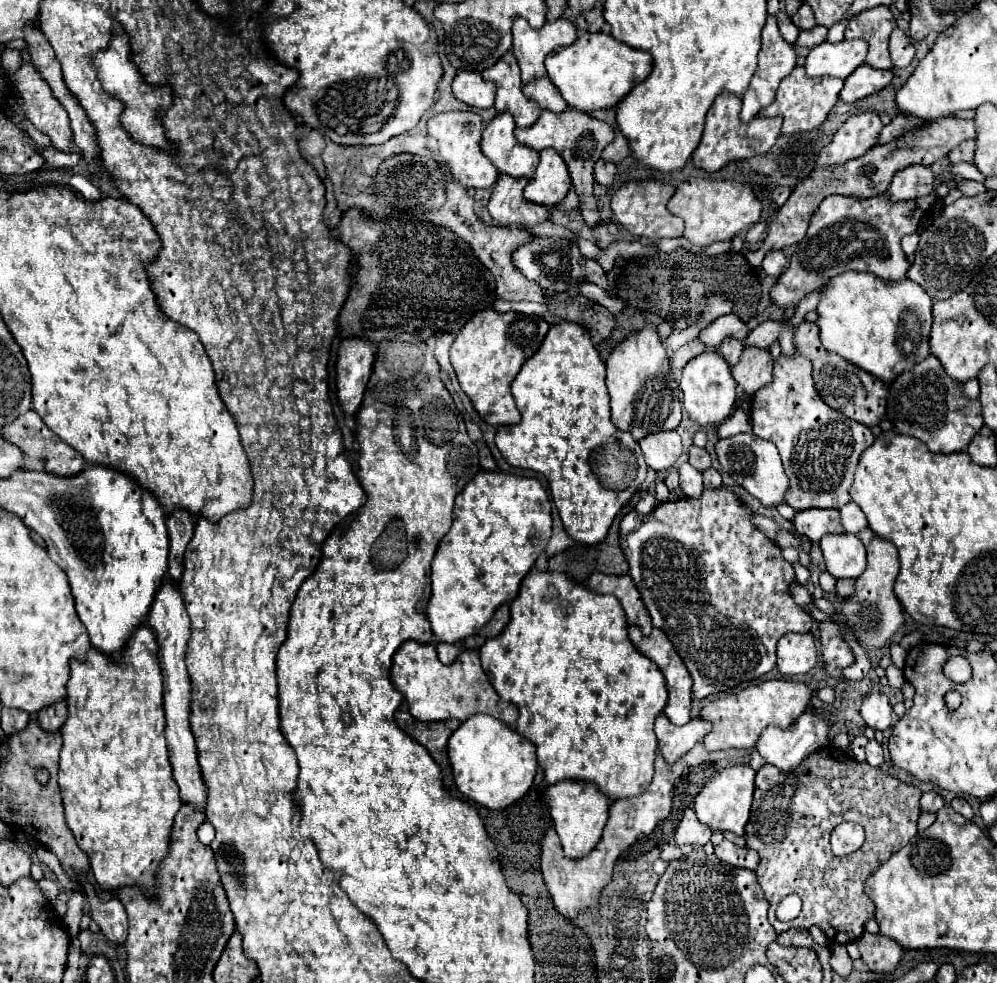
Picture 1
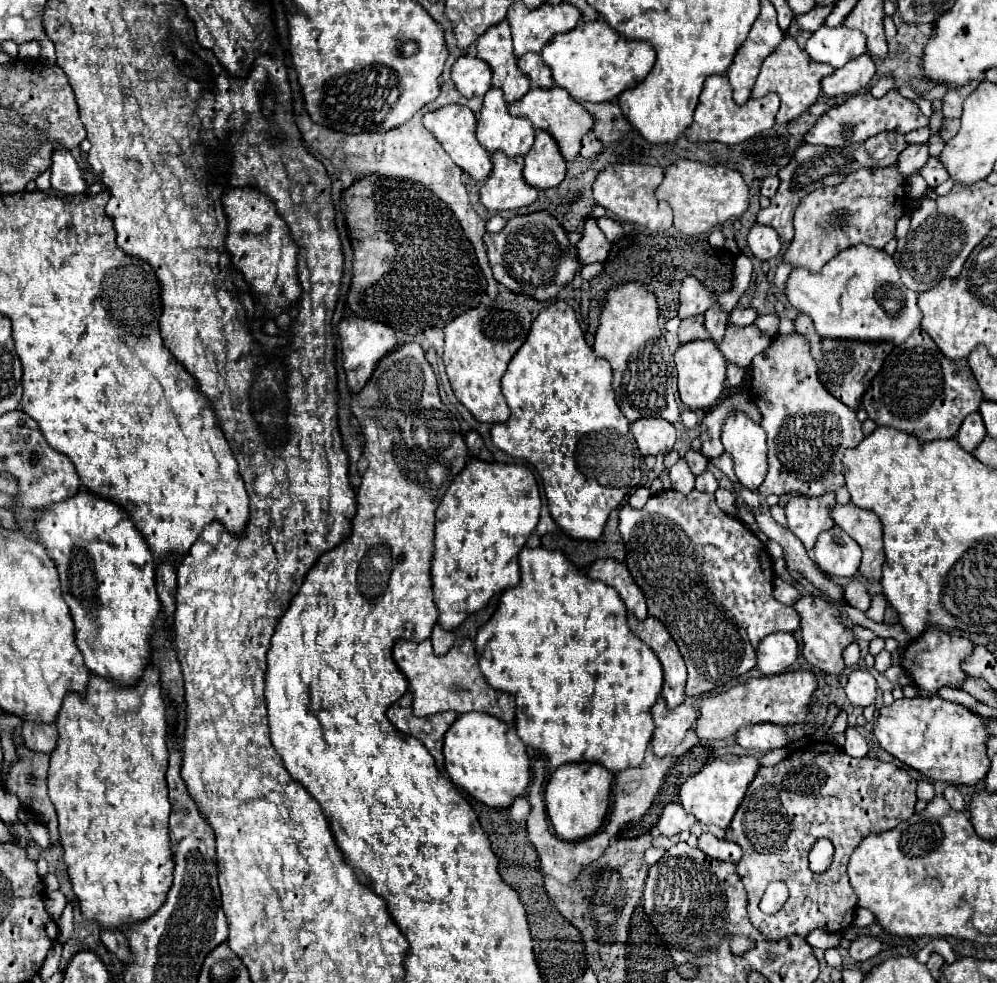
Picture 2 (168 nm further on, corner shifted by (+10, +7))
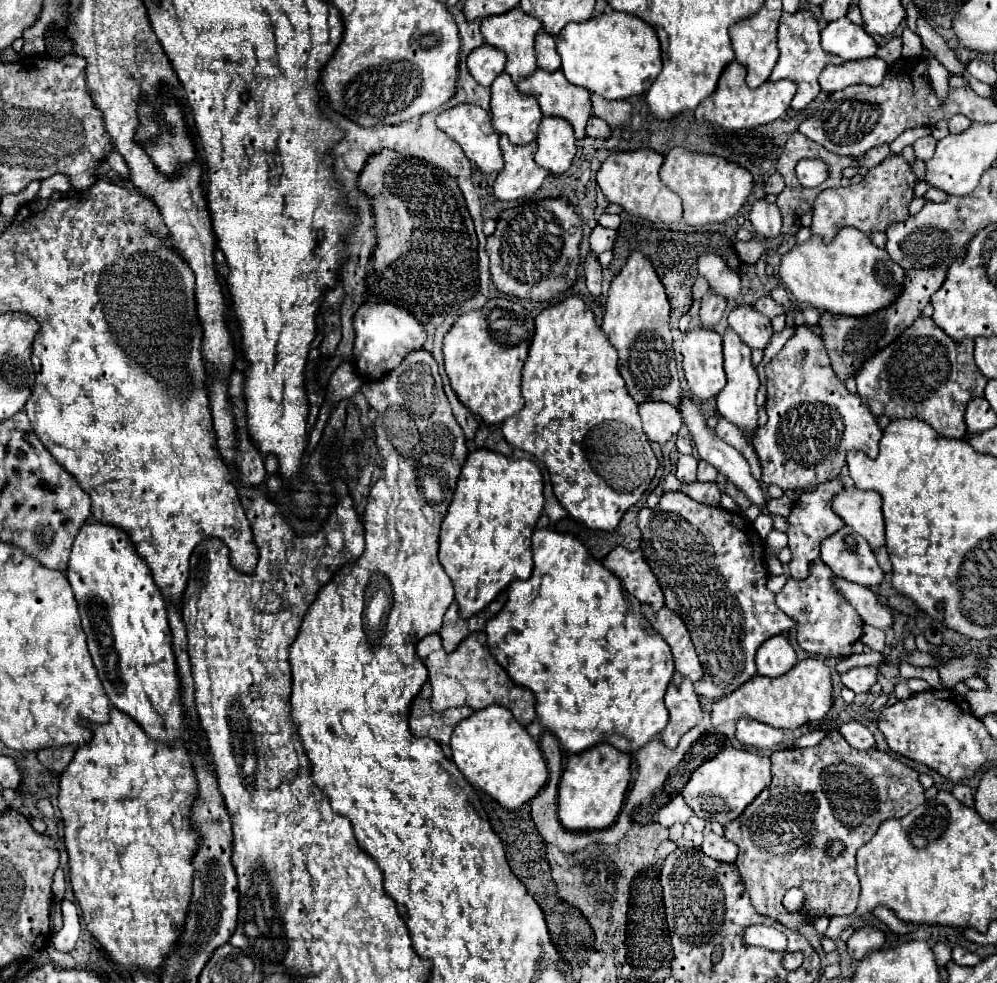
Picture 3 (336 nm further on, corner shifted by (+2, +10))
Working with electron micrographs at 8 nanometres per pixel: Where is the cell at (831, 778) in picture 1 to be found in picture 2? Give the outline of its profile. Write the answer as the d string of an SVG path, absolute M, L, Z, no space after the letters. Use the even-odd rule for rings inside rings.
M815 741L805 749L793 751L773 767L761 767L725 833L727 841L733 841L743 849L743 857L735 863L735 867L747 889L747 911L753 927L757 927L773 941L791 935L807 937L813 929L823 929L827 933L841 933L847 929L853 923L857 911L857 897L847 877L847 861L867 835L897 827L901 821L911 817L917 801L915 787L917 781L905 769L869 757L853 759L845 755L839 745L829 741ZM821 837L829 837L833 841L835 859L827 873L817 875L809 869L807 853ZM771 881L783 881L789 887L789 899L779 909L779 913L763 915L759 901Z

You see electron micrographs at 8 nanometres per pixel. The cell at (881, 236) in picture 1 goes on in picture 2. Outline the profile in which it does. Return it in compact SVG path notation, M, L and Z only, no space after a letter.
M897 165L885 169L853 171L843 183L823 187L809 193L795 211L795 239L791 241L783 261L793 267L807 267L817 273L839 251L865 243L883 249L895 237L895 223L905 209L905 177Z

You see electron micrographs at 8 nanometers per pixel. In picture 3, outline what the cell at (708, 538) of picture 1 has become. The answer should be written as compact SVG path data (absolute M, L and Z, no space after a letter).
M665 492L657 508L641 508L637 520L643 532L641 548L645 554L645 562L653 570L663 590L665 606L677 612L677 616L681 616L681 620L685 622L699 662L705 670L703 678L695 684L697 696L717 700L731 694L735 688L757 674L757 648L771 636L795 628L795 620L791 616L785 616L777 608L775 594L767 588L769 574L761 536L757 534L749 518L743 518L737 512L727 512L719 506L699 504L683 492Z

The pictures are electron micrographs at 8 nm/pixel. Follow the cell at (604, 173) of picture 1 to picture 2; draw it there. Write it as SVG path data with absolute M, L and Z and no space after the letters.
M589 131L583 139L581 139L581 155L583 157L595 157L597 153L603 151L601 141L593 135L593 131Z

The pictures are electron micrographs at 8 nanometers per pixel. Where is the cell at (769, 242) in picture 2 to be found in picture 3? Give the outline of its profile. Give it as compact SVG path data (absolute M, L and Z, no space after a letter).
M757 200L751 206L749 220L755 228L755 232L765 240L775 240L781 236L781 212L777 204L767 204L765 200Z

